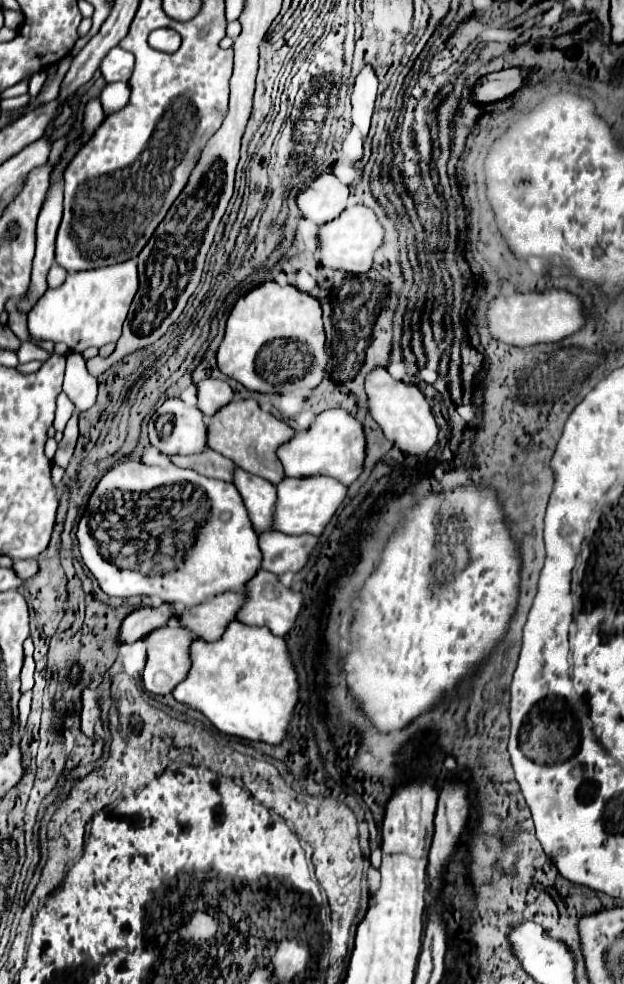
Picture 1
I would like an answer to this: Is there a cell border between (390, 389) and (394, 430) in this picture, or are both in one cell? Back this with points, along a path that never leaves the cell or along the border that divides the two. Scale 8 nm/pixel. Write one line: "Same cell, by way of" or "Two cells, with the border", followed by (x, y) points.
Same cell, by way of (398, 410)

